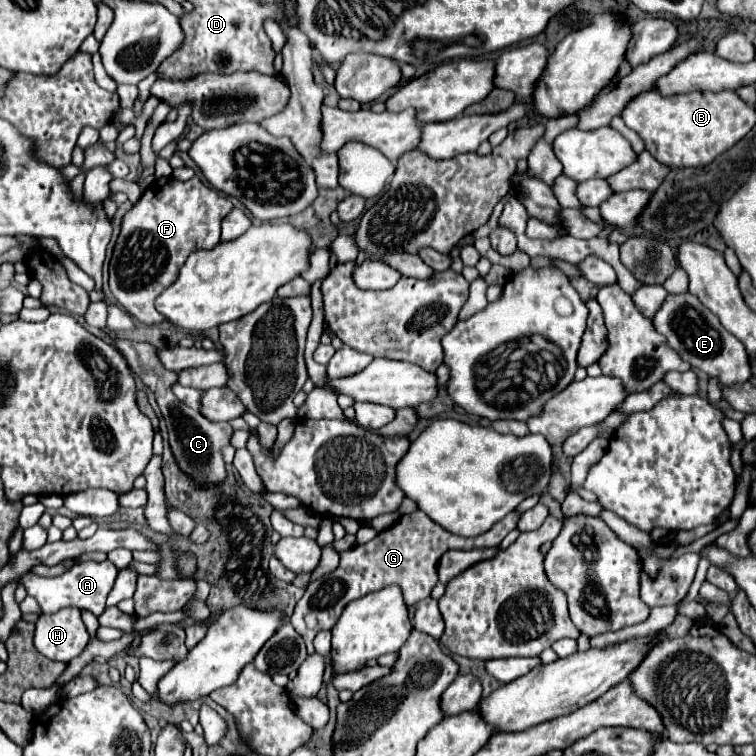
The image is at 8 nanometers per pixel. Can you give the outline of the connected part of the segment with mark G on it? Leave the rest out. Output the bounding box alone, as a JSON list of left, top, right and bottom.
[290,511,520,653]

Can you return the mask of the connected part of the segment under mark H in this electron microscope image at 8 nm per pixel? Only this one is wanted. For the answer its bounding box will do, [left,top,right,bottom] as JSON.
[34,607,88,663]

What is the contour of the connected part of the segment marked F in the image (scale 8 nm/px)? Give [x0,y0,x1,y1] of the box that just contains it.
[110,177,234,325]

